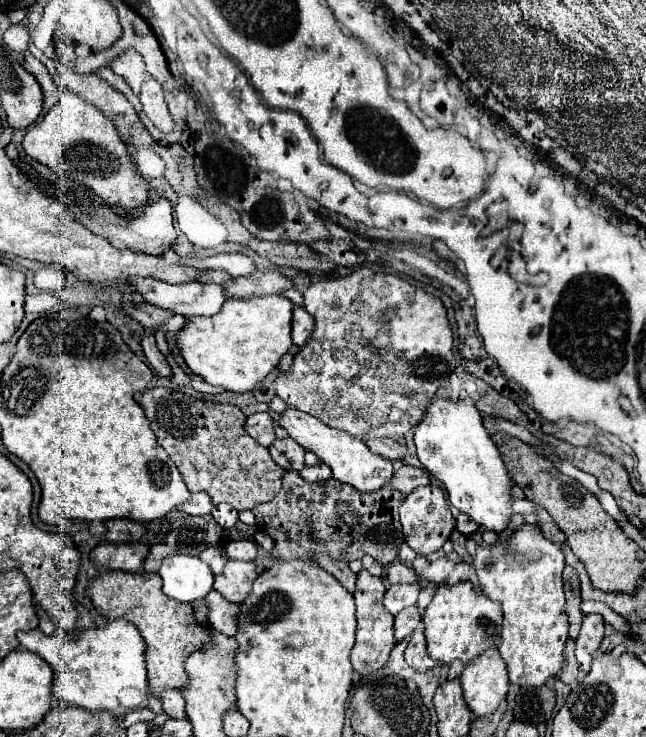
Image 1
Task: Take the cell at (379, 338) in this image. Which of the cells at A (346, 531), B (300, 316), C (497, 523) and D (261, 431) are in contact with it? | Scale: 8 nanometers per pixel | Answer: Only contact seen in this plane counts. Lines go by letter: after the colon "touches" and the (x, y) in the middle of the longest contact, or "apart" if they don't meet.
A: apart
B: touches (314, 325)
C: touches (424, 414)
D: apart

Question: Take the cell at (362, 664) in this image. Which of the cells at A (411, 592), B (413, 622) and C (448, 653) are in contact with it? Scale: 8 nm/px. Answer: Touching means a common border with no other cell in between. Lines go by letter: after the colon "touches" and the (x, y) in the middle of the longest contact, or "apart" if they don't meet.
A: touches (384, 605)
B: touches (393, 630)
C: apart

